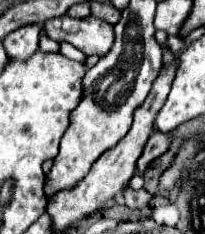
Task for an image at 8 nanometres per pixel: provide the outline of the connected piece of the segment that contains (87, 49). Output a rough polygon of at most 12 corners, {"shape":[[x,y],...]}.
{"shape":[[95,16],[53,18],[49,38],[105,56],[113,26]]}

